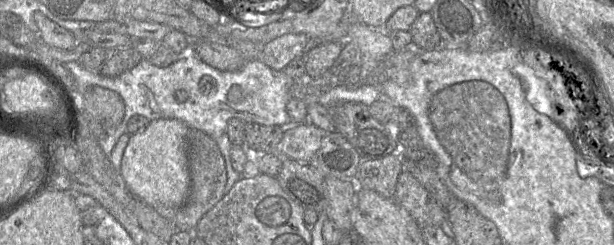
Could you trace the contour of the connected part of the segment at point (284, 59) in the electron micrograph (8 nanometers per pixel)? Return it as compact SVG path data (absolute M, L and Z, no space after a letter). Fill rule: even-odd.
M303 33L285 34L273 39L262 47L259 60L274 70L283 71L290 62L306 53L306 46L312 38Z

